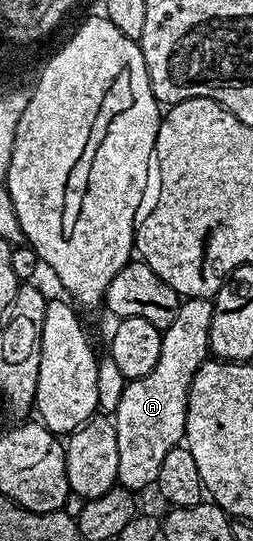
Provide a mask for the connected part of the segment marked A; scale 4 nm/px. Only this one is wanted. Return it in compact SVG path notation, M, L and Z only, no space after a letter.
M204 296L182 299L175 322L161 334L159 362L155 370L138 380L130 380L119 398L115 413L117 441L119 442L119 470L117 484L122 488L138 490L156 485L159 466L172 448L185 438L185 419L189 387L199 366L210 355L209 331L213 300Z

